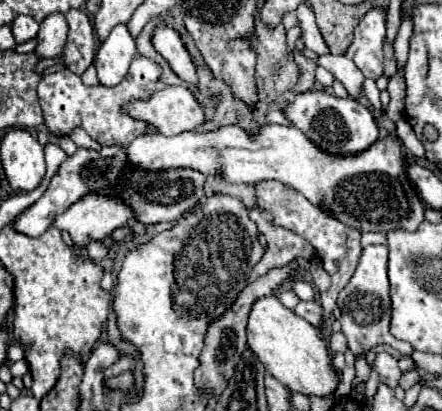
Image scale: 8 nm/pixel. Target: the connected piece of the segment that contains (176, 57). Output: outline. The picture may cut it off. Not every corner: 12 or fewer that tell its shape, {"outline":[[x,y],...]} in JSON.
{"outline":[[159,26],[153,46],[173,72],[197,84],[191,54],[175,30]]}

